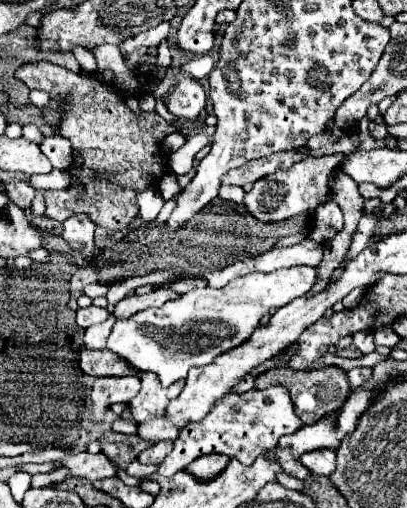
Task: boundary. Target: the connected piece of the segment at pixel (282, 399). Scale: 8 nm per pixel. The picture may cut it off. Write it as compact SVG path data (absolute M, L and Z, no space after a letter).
M274 385L262 391L254 389L244 395L230 391L202 421L190 421L180 429L180 435L174 441L174 451L168 455L168 459L164 459L158 473L162 477L172 477L180 469L188 467L194 459L208 453L224 453L240 459L244 465L250 465L258 455L276 447L282 435L296 431L296 427L302 427L302 421L294 411L286 387Z

